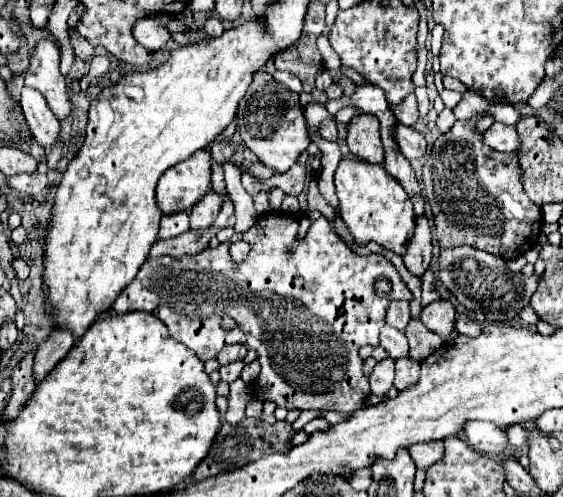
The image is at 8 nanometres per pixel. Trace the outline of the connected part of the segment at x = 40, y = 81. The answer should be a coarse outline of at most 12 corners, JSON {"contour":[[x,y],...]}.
{"contour":[[41,40],[25,86],[43,94],[57,120],[71,110],[59,48]]}

